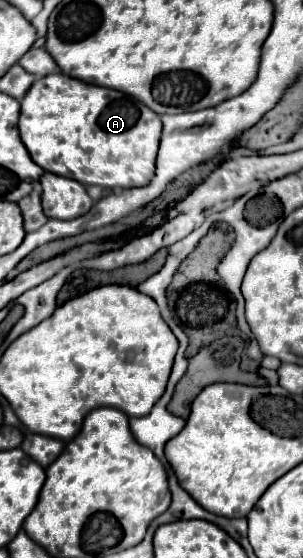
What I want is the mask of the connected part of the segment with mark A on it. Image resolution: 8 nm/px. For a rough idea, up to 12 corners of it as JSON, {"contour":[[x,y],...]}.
{"contour":[[64,73],[22,99],[44,171],[106,189],[154,177],[160,117]]}

